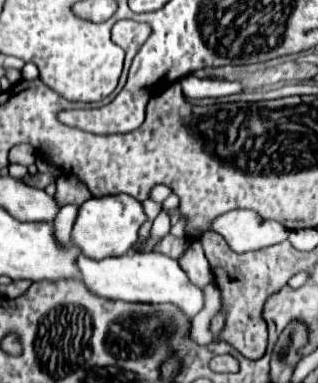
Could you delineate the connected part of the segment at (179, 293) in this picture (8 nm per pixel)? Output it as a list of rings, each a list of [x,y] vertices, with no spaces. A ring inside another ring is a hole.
[[[129,253],[123,257],[107,257],[101,261],[89,259],[85,255],[77,257],[77,267],[81,271],[81,281],[85,287],[103,299],[121,301],[141,301],[141,303],[173,303],[193,319],[203,307],[203,293],[197,285],[189,281],[179,263],[161,253]]]

